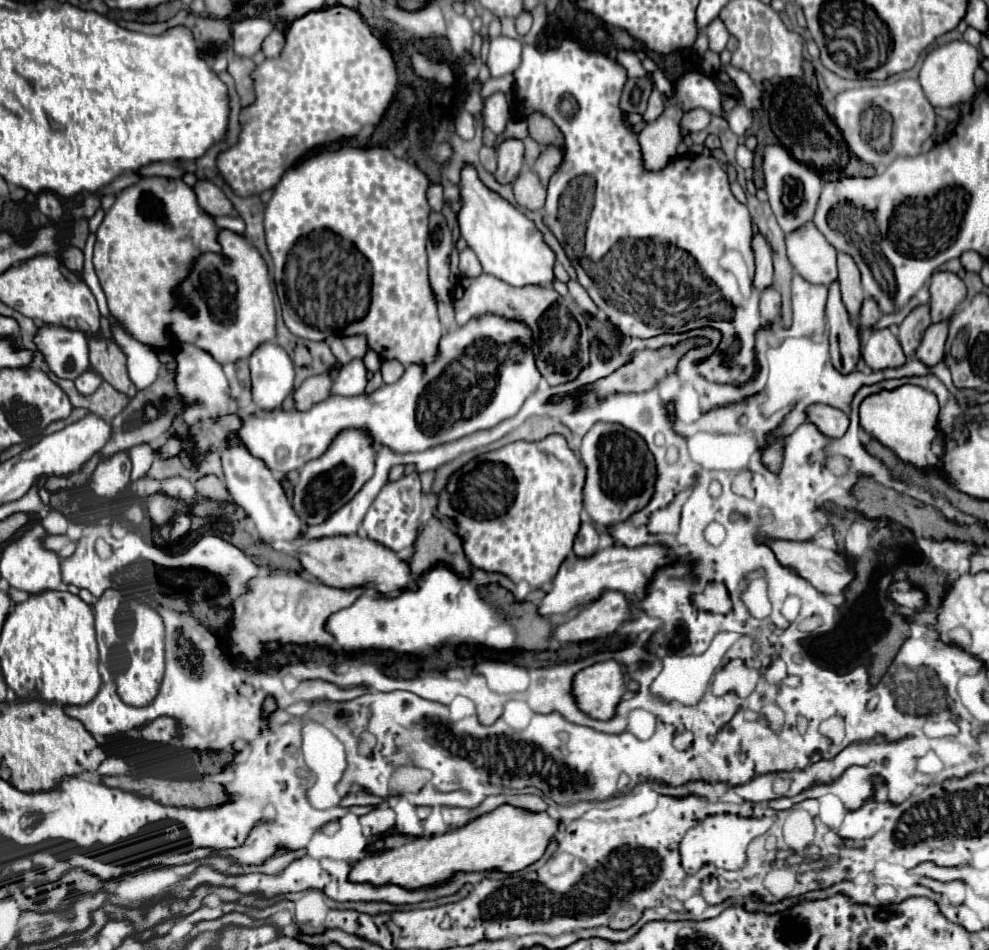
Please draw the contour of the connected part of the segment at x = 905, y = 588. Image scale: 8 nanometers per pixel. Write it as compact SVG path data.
M895 581L889 589L891 599L907 609L921 609L925 607L925 593L917 587L913 587L909 581Z

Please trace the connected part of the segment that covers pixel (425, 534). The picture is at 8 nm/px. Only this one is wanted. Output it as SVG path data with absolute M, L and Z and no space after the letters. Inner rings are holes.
M433 517L415 539L409 569L413 577L417 577L437 561L445 561L461 577L471 575L471 563L465 559L461 539L457 537L453 525Z

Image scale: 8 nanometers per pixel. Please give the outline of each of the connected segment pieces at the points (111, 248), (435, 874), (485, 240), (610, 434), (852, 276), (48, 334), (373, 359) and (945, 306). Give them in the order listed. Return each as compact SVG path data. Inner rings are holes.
M143 177L117 195L113 207L107 211L103 223L99 225L93 265L107 295L109 311L127 327L127 333L153 349L175 349L177 345L173 345L175 341L167 331L169 311L177 305L173 289L187 277L187 273L191 271L191 263L199 253L219 249L217 227L213 219L197 205L191 187L187 187L181 179Z
M499 805L497 809L493 809L485 815L479 815L471 823L467 823L459 829L453 829L449 833L435 835L435 837L417 837L417 839L405 843L403 847L387 849L381 853L371 853L355 863L355 867L349 873L349 879L353 883L373 883L373 885L395 883L405 889L419 889L419 887L427 887L427 885L439 885L457 871L501 869L505 873L515 873L515 871L521 871L521 869L533 865L535 861L539 861L545 855L557 829L559 829L559 819L553 819L547 811L525 811L525 809L519 809L513 805Z
M465 163L459 177L461 209L457 211L457 223L461 229L461 237L479 257L483 271L503 279L513 287L523 287L529 283L551 285L555 255L543 241L535 223L527 219L521 211L517 211L499 193L491 191L481 181L473 163Z
M595 423L591 431L583 437L581 443L581 461L587 469L587 481L583 489L583 503L591 519L601 525L613 525L631 517L631 513L643 509L655 485L655 461L649 453L645 441L615 423ZM615 473L617 473L617 487L615 487Z
M847 253L837 255L837 265L839 265L839 285L841 285L843 303L853 319L859 313L861 303L865 299L865 291L859 277L859 267L855 265L853 257Z
M41 325L35 343L51 371L61 379L77 379L89 367L89 345L83 331Z
M368 350L365 357L363 358L364 365L366 369L370 372L375 373L376 371L380 370L382 361L379 355L375 353L373 350Z
M949 271L933 273L929 291L931 291L929 305L933 323L949 319L957 309L957 305L965 299L965 283L955 273Z

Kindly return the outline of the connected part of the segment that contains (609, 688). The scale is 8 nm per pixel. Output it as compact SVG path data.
M603 661L581 669L573 677L571 691L575 693L575 703L583 713L593 719L611 719L625 693L621 665L617 661Z

